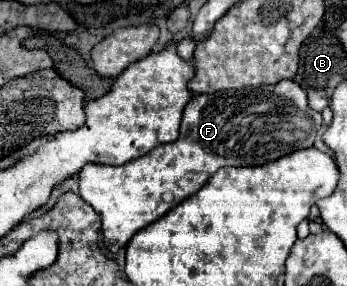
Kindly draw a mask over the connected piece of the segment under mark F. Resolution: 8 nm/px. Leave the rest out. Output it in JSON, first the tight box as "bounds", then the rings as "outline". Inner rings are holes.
{"bounds":[79,80,321,252],"outline":[[[281,80],[279,84],[263,84],[255,88],[241,88],[235,90],[233,96],[229,96],[229,92],[213,96],[197,94],[185,106],[181,134],[175,142],[157,146],[149,154],[131,160],[123,166],[85,164],[79,172],[79,194],[101,216],[105,246],[111,252],[117,252],[133,238],[135,232],[153,224],[181,200],[195,194],[217,170],[227,166],[259,166],[279,160],[281,156],[291,154],[295,150],[311,148],[321,124],[321,114],[307,106],[307,92],[293,80]]]}

